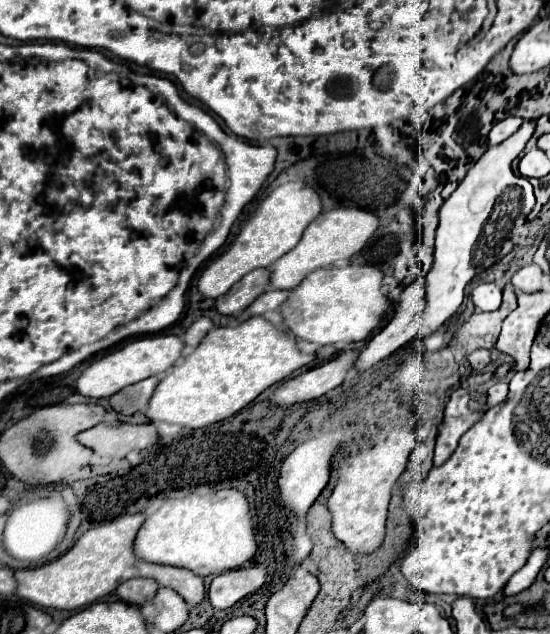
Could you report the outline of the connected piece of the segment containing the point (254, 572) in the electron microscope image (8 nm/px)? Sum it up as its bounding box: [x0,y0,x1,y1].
[209,566,267,610]

